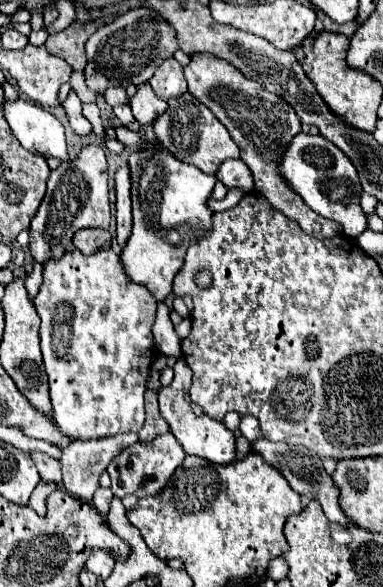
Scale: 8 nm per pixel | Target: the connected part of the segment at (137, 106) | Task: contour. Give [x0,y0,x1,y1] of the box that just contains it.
[129,83,167,125]

